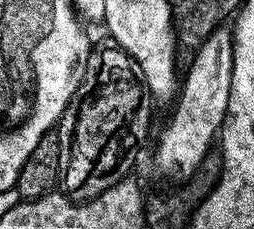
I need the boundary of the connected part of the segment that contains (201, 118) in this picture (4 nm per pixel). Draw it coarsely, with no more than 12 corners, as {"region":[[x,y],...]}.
{"region":[[233,33],[200,41],[157,168],[198,175],[229,115]]}

